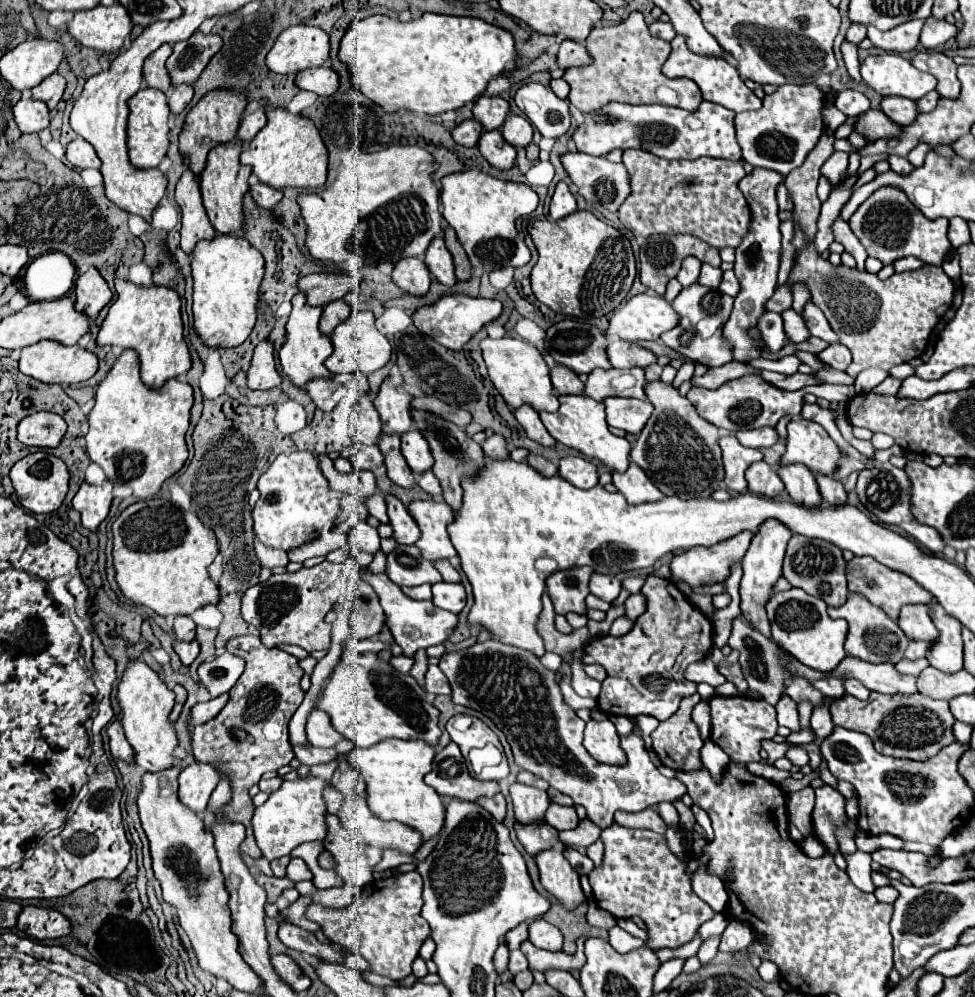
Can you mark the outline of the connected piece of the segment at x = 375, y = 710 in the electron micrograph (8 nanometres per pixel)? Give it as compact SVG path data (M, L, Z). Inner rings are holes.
M349 643L349 647L345 649L345 653L341 655L341 661L335 665L335 669L333 669L333 673L331 673L331 677L329 677L329 681L327 681L327 685L325 685L325 689L321 691L321 697L319 697L319 701L317 701L317 709L325 711L325 713L331 717L331 725L333 725L343 737L351 739L357 747L371 747L371 745L375 745L375 743L379 743L379 741L383 741L383 739L389 739L389 737L395 737L395 739L423 739L423 741L435 745L435 743L439 741L439 737L441 737L441 731L439 731L439 727L437 727L439 711L437 711L431 703L425 701L425 695L427 695L425 689L423 689L409 673L397 673L397 669L393 669L387 661L381 661L377 653L355 653L355 651L351 649L351 643Z

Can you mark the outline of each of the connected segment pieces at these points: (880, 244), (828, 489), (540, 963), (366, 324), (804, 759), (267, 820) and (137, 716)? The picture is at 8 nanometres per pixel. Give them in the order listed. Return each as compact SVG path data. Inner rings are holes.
M881 187L877 189L859 209L853 213L849 221L853 233L865 245L869 257L879 259L883 265L889 265L901 257L913 255L929 265L941 265L945 257L953 251L953 245L947 239L947 219L927 219L913 203L909 203L907 195L897 187Z
M817 475L817 485L819 485L819 493L825 503L829 503L833 507L847 503L847 491L839 481L835 481L827 475Z
M525 941L525 943L521 945L521 951L523 951L523 955L525 955L527 961L529 961L529 969L537 969L537 971L541 971L541 973L545 973L545 971L549 971L549 969L565 969L565 971L581 969L583 963L585 963L583 943L579 945L579 949L577 949L575 955L549 953L549 951L545 951L545 949L535 947L531 941Z
M353 311L353 315L347 321L337 325L337 329L331 335L331 341L333 341L335 351L325 361L325 365L333 375L339 375L339 373L369 375L377 369L381 369L391 357L391 345L389 345L387 337L381 331L377 331L375 317L373 317L371 311Z
M791 747L785 757L787 757L793 765L797 765L797 767L803 767L803 765L809 763L809 755L807 755L807 751L805 751L803 747Z
M301 765L297 773L299 779L283 781L281 787L273 791L271 797L261 807L257 807L253 815L253 833L257 845L261 847L263 855L269 861L289 855L301 843L323 841L327 835L327 823L325 823L327 805L323 799L323 789L327 787L327 781L311 775L307 765Z
M143 661L129 663L119 685L119 705L123 709L121 721L127 741L135 751L135 763L147 773L177 767L175 747L179 745L179 739L169 721L169 713L173 711L175 705L175 693L161 681L161 677L147 663Z

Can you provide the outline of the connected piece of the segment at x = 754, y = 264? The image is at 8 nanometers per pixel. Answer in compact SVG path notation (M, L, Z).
M753 169L753 173L745 175L739 181L739 189L751 207L751 225L749 233L743 237L741 245L735 249L735 275L741 281L741 291L735 297L735 307L725 323L725 339L733 343L733 357L735 361L747 363L751 359L761 357L761 349L755 347L755 341L749 337L749 327L757 325L757 319L765 313L763 305L773 295L777 285L777 271L779 271L779 257L781 257L781 231L779 231L779 209L775 199L775 189L783 181L779 173L771 169Z

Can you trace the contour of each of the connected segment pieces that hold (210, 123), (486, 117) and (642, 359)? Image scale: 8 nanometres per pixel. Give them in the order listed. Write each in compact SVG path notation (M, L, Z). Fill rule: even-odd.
M217 89L217 91L207 93L207 95L187 113L185 123L183 123L183 131L179 133L179 153L189 159L189 169L195 173L197 179L201 177L201 173L203 173L203 169L205 169L205 161L207 161L209 151L211 151L215 145L229 143L229 141L235 139L235 133L237 133L241 115L243 115L243 111L245 111L245 105L247 105L247 97L243 97L241 93Z
M481 95L481 99L475 101L473 105L473 115L475 119L487 129L499 129L503 125L503 121L507 119L509 113L509 103L503 97L489 97L489 95Z
M613 341L607 347L609 361L615 369L631 369L631 367L649 367L657 363L657 357L639 343Z

